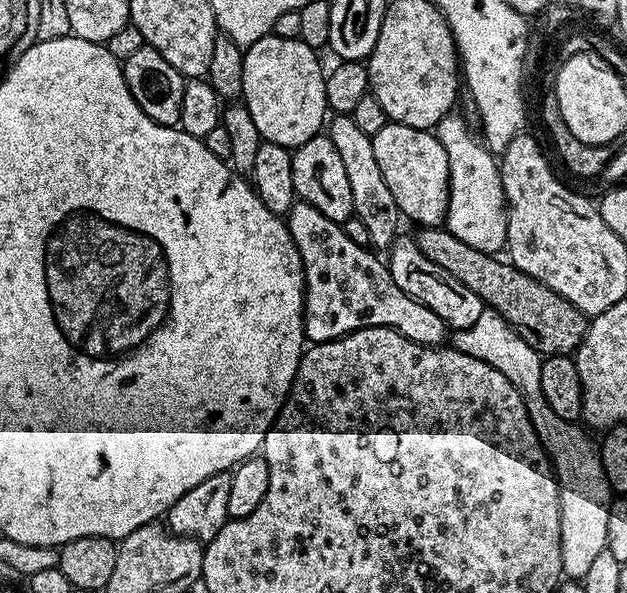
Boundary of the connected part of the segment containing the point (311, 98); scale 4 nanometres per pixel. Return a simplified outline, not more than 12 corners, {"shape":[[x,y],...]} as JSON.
{"shape":[[244,49],[242,102],[261,141],[294,150],[330,112],[317,49]]}

